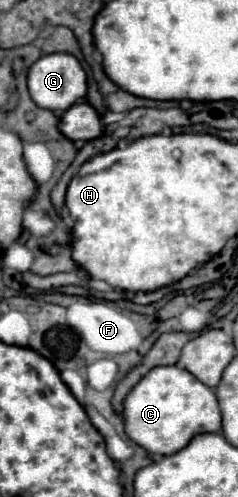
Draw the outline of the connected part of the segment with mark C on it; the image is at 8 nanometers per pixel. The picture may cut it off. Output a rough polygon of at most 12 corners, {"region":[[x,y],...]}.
{"region":[[152,368],[124,398],[124,432],[150,454],[220,432],[214,390]]}

